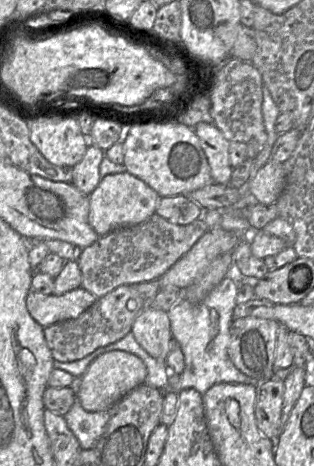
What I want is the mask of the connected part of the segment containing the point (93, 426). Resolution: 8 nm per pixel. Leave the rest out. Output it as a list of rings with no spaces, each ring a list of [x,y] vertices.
[[[75,377],[69,386],[76,395],[76,400],[70,410],[63,416],[67,426],[79,441],[82,449],[94,449],[101,438],[110,415],[107,411],[88,412],[83,409],[77,398],[81,378]]]

